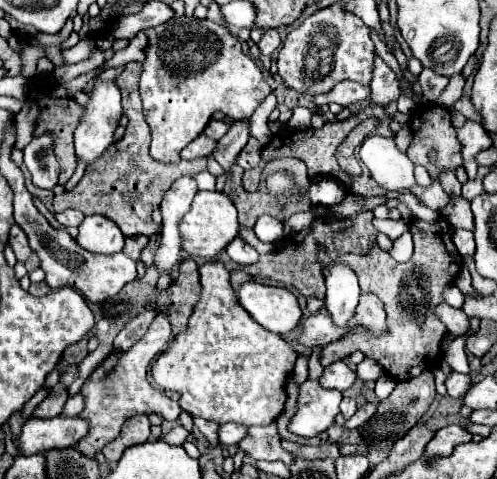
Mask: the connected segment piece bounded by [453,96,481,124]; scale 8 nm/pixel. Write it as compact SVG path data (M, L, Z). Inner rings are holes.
M462 96L458 101L455 102L453 108L464 115L467 119L475 120L481 124L481 117L479 114L477 114L477 112L475 112L469 97Z

